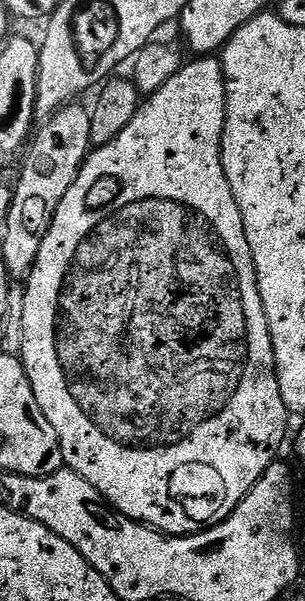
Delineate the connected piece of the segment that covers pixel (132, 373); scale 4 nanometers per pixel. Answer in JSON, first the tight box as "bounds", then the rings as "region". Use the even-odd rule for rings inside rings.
{"bounds":[21,56,289,536],"region":[[[199,56],[199,57],[196,57],[196,58],[195,58],[195,59],[194,59],[194,60],[191,60],[191,61],[188,61],[188,62],[187,62],[187,63],[186,63],[186,64],[185,64],[185,65],[184,65],[184,66],[182,66],[182,68],[181,68],[181,69],[180,69],[180,70],[179,70],[179,71],[178,71],[178,72],[177,72],[177,76],[173,76],[173,80],[169,80],[169,84],[165,84],[165,88],[161,88],[161,89],[160,89],[160,90],[158,90],[158,92],[157,92],[157,93],[156,93],[156,94],[153,94],[153,95],[150,95],[150,97],[148,97],[148,98],[147,98],[147,99],[146,99],[146,101],[144,101],[144,102],[143,102],[143,103],[142,103],[142,105],[140,105],[140,107],[139,107],[139,110],[138,110],[138,111],[137,111],[137,112],[136,112],[136,114],[135,114],[135,115],[134,115],[134,116],[133,116],[133,120],[129,120],[129,124],[128,124],[128,126],[127,126],[127,127],[125,127],[125,132],[121,132],[121,136],[117,136],[117,140],[113,140],[113,141],[111,141],[111,143],[110,143],[110,144],[105,144],[105,145],[104,145],[104,146],[96,146],[96,147],[94,147],[94,149],[92,149],[92,151],[91,151],[91,153],[90,153],[90,154],[88,154],[88,156],[87,156],[87,159],[86,159],[86,160],[85,160],[85,161],[84,161],[84,162],[83,162],[83,167],[82,167],[82,168],[81,168],[81,172],[80,172],[80,173],[79,173],[79,175],[78,175],[78,176],[77,176],[77,180],[73,180],[73,188],[69,188],[69,192],[65,192],[65,200],[61,200],[61,208],[57,208],[57,216],[53,216],[53,224],[52,224],[52,225],[51,225],[51,227],[50,227],[50,228],[49,228],[49,232],[48,232],[48,233],[47,233],[47,235],[46,235],[46,236],[45,236],[45,240],[44,240],[44,241],[43,241],[43,243],[42,243],[42,244],[41,244],[41,252],[37,252],[37,260],[36,260],[36,261],[35,261],[35,266],[34,266],[34,268],[33,268],[33,269],[31,269],[31,273],[30,273],[30,274],[28,274],[28,275],[27,275],[27,277],[26,277],[26,279],[25,279],[25,285],[27,285],[27,291],[25,291],[25,292],[24,292],[24,294],[23,294],[23,351],[21,351],[21,357],[22,357],[22,360],[23,360],[23,367],[24,367],[24,368],[25,368],[25,372],[26,372],[26,373],[27,373],[27,375],[28,375],[28,376],[29,376],[29,384],[33,384],[33,396],[37,396],[37,404],[38,404],[38,405],[39,405],[39,407],[40,407],[40,408],[41,408],[41,412],[45,412],[45,420],[49,420],[49,424],[53,424],[53,432],[57,432],[57,440],[58,440],[58,441],[59,441],[59,443],[60,443],[60,444],[61,444],[61,452],[62,452],[62,453],[63,453],[63,464],[64,464],[64,467],[66,467],[66,469],[69,469],[69,470],[72,470],[72,471],[73,471],[73,472],[74,472],[74,474],[76,474],[76,475],[77,475],[77,476],[81,476],[81,477],[82,477],[82,478],[84,478],[84,479],[85,479],[85,480],[89,480],[89,484],[93,484],[93,488],[97,488],[97,492],[98,492],[98,493],[99,493],[99,497],[100,497],[100,498],[102,498],[102,499],[103,499],[103,501],[104,501],[104,502],[106,502],[106,503],[107,503],[107,505],[108,505],[108,506],[110,506],[110,507],[111,507],[111,509],[112,509],[112,510],[117,510],[117,511],[119,511],[119,513],[120,513],[120,514],[124,514],[124,515],[125,515],[125,517],[126,517],[126,518],[131,518],[131,519],[132,519],[132,520],[134,520],[134,522],[141,522],[141,523],[143,523],[143,525],[144,525],[144,526],[150,526],[150,527],[151,527],[151,529],[153,529],[153,530],[157,530],[157,531],[159,531],[159,533],[160,533],[160,534],[165,534],[165,535],[168,535],[168,536],[182,536],[182,535],[184,535],[184,534],[197,534],[197,533],[199,533],[199,531],[201,531],[201,530],[206,530],[206,529],[207,529],[207,527],[209,527],[209,526],[217,526],[217,525],[219,525],[219,523],[221,523],[221,522],[223,522],[223,521],[224,521],[224,520],[225,520],[225,519],[227,519],[227,517],[228,517],[228,516],[229,516],[229,515],[231,515],[231,513],[232,513],[232,512],[234,512],[234,511],[235,511],[235,510],[236,510],[236,509],[237,509],[237,507],[238,507],[238,506],[240,506],[240,505],[241,505],[241,504],[242,504],[242,502],[243,502],[243,498],[244,498],[244,496],[246,496],[246,495],[247,495],[247,493],[249,493],[249,492],[250,492],[250,491],[251,491],[251,489],[252,489],[252,488],[253,488],[253,487],[254,487],[254,486],[255,486],[255,485],[256,485],[256,484],[257,484],[257,480],[258,480],[258,479],[259,479],[259,478],[260,478],[260,477],[261,477],[261,475],[263,475],[263,473],[264,473],[264,472],[265,472],[265,471],[266,471],[266,470],[268,470],[268,468],[269,468],[269,467],[271,467],[271,464],[272,464],[272,462],[274,462],[274,461],[276,461],[276,459],[278,459],[278,458],[279,458],[279,457],[280,457],[280,454],[279,454],[279,449],[281,449],[281,448],[282,448],[282,446],[283,446],[283,441],[285,441],[285,440],[286,440],[286,438],[287,438],[287,418],[288,418],[288,419],[289,419],[289,411],[288,411],[288,409],[287,409],[287,406],[286,406],[286,404],[285,404],[285,403],[283,403],[283,401],[282,401],[282,400],[281,400],[281,388],[280,388],[280,387],[279,387],[279,377],[278,377],[278,376],[277,376],[277,372],[276,372],[276,371],[275,371],[275,353],[274,353],[274,352],[273,352],[273,348],[272,348],[272,347],[271,347],[271,339],[270,339],[270,337],[267,337],[267,336],[262,336],[262,337],[263,337],[263,338],[255,338],[255,339],[253,339],[253,340],[252,340],[252,342],[251,342],[251,343],[249,343],[249,344],[248,344],[248,346],[247,346],[247,314],[246,314],[246,312],[245,312],[245,311],[243,311],[243,310],[239,310],[239,311],[237,311],[237,312],[236,312],[236,314],[235,314],[235,309],[237,309],[237,308],[238,308],[238,306],[239,306],[239,302],[240,302],[240,304],[241,304],[241,305],[243,305],[243,306],[255,306],[255,308],[259,308],[259,307],[262,307],[262,305],[263,305],[263,301],[262,301],[262,300],[261,300],[261,292],[260,292],[260,291],[259,291],[259,285],[258,285],[258,284],[257,284],[257,276],[256,276],[256,275],[255,275],[255,265],[254,265],[254,264],[253,264],[253,256],[252,256],[252,255],[251,255],[251,249],[250,249],[250,248],[249,248],[249,240],[248,240],[248,239],[247,239],[247,237],[246,237],[246,236],[245,236],[245,224],[244,224],[244,223],[243,223],[243,221],[242,221],[242,220],[241,220],[241,216],[240,216],[240,215],[239,215],[239,209],[238,209],[238,208],[237,208],[237,204],[236,204],[236,203],[235,203],[235,201],[234,201],[234,200],[233,200],[233,192],[232,192],[232,191],[231,191],[231,189],[230,189],[230,188],[229,188],[229,180],[228,180],[228,179],[227,179],[227,177],[226,177],[226,176],[225,176],[225,168],[224,168],[224,167],[223,167],[223,129],[224,129],[224,128],[225,128],[225,120],[226,120],[226,119],[227,119],[227,81],[226,81],[226,80],[225,80],[225,76],[224,76],[224,75],[223,75],[223,64],[222,64],[222,61],[220,61],[220,59],[219,59],[219,58],[218,58],[218,57],[215,57],[215,56]],[[191,222],[211,222],[211,226],[212,226],[212,227],[211,227],[211,226],[203,226],[203,227],[199,227],[199,226],[194,226],[194,224],[193,224],[193,223],[191,223]],[[214,229],[215,229],[215,230],[219,230],[219,238],[220,238],[220,240],[221,240],[221,241],[223,241],[223,246],[224,246],[224,248],[225,248],[225,249],[227,249],[227,254],[226,254],[226,252],[225,252],[225,251],[223,251],[223,250],[222,250],[222,248],[221,248],[221,247],[219,247],[219,242],[218,242],[218,240],[217,240],[217,239],[215,239],[215,230],[214,230]],[[183,265],[187,265],[187,266],[191,266],[191,265],[192,265],[192,266],[191,266],[191,270],[192,270],[192,274],[191,274],[191,282],[192,282],[192,284],[193,284],[193,285],[195,285],[195,286],[199,286],[199,285],[203,285],[203,286],[207,286],[207,290],[208,290],[208,292],[209,292],[209,293],[211,293],[211,294],[215,294],[215,298],[183,298],[183,294],[182,294],[182,292],[181,292],[181,291],[179,291],[179,290],[175,290],[175,273],[177,273],[177,272],[178,272],[178,270],[179,270],[179,269],[181,269],[181,268],[182,268],[182,266],[183,266]],[[235,282],[236,282],[236,284],[237,284],[237,285],[239,285],[239,302],[238,302],[238,300],[237,300],[237,299],[235,299]]]}

